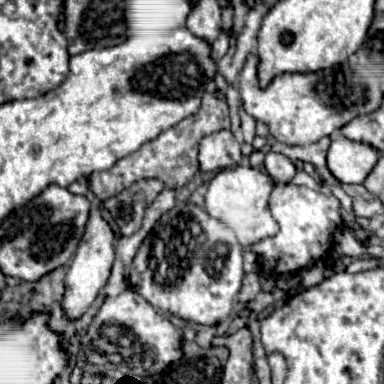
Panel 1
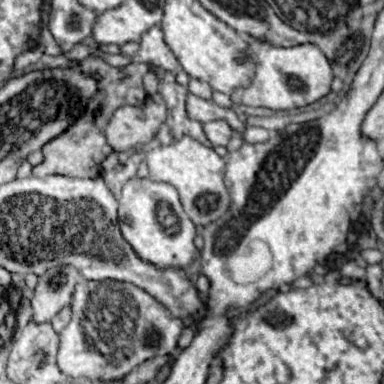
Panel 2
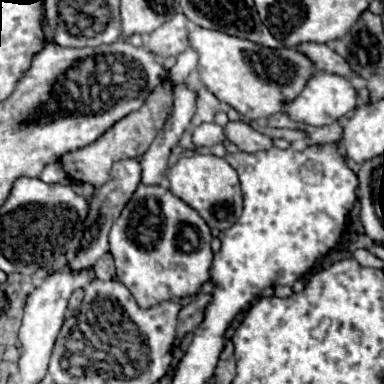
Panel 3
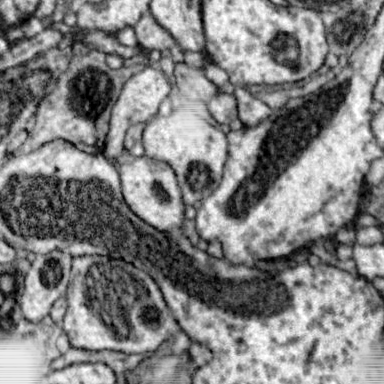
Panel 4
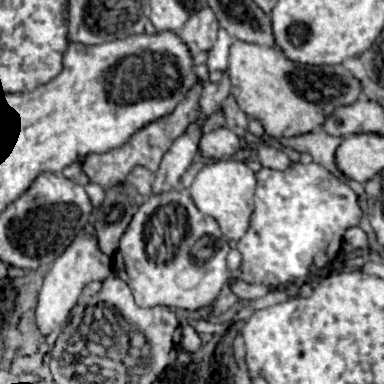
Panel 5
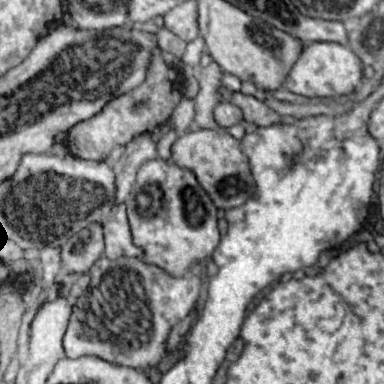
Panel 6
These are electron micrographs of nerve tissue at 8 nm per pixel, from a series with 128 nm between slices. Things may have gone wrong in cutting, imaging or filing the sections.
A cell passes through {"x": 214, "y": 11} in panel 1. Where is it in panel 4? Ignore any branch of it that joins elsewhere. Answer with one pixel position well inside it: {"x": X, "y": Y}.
{"x": 152, "y": 36}

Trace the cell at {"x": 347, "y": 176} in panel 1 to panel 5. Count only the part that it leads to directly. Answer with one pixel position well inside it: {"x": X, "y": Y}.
{"x": 361, "y": 157}

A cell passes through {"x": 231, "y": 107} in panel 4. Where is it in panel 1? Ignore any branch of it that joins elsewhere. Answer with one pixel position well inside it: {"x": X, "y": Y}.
{"x": 221, "y": 150}

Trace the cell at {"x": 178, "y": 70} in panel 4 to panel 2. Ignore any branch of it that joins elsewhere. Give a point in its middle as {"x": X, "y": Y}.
{"x": 201, "y": 110}

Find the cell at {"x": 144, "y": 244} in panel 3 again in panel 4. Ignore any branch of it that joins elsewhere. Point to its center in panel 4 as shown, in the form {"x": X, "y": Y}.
{"x": 150, "y": 187}

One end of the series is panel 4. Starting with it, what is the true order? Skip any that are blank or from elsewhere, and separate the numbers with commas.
4, 2, 6, 3, 5, 1

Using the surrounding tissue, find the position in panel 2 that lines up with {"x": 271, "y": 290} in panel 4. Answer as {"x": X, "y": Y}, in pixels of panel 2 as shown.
{"x": 270, "y": 311}

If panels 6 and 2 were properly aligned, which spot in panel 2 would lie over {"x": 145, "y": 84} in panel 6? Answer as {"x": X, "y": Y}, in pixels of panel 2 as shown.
{"x": 128, "y": 105}

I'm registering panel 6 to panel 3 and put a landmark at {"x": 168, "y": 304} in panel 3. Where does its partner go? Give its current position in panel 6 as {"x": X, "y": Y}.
{"x": 180, "y": 284}

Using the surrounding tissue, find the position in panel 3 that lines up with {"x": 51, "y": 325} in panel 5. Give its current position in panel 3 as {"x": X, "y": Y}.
{"x": 47, "y": 331}

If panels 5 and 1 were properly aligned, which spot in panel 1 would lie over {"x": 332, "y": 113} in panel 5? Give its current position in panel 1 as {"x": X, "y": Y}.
{"x": 333, "y": 110}

